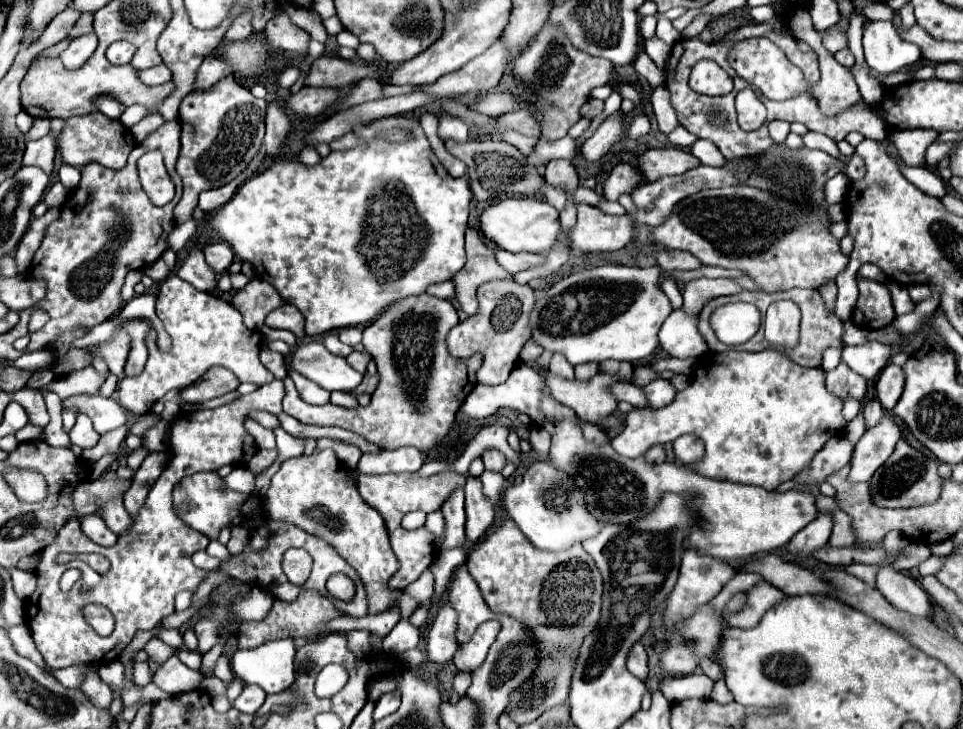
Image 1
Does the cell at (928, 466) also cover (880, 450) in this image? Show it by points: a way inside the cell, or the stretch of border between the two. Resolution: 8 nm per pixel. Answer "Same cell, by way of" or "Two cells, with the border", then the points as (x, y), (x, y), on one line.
Two cells, with the border (867, 484), (874, 476), (874, 473), (889, 459), (894, 452), (896, 443), (903, 436)

